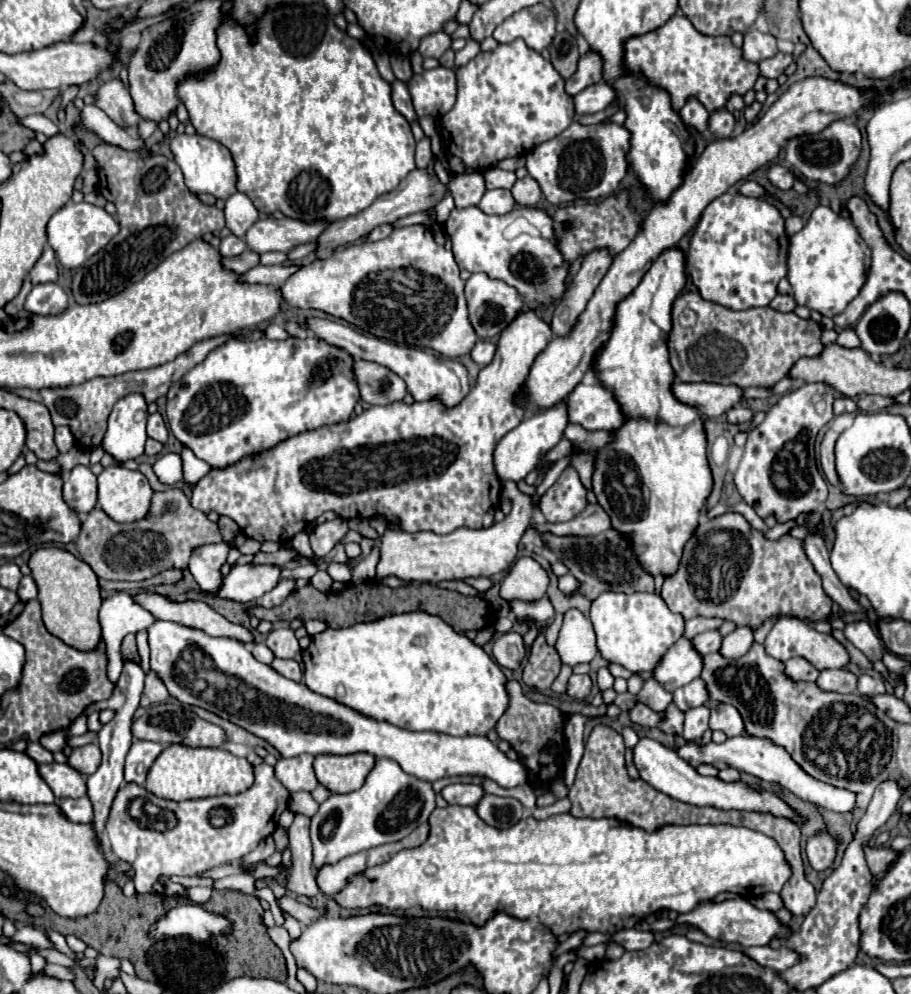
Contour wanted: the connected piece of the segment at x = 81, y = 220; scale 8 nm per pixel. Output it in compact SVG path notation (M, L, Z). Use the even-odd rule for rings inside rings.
M66 203L60 211L56 211L48 221L48 243L56 251L58 261L66 269L80 267L84 261L88 261L94 253L104 249L108 241L120 231L118 221L104 209L90 203Z

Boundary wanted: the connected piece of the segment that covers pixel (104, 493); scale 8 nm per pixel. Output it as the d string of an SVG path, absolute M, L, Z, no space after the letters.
M106 467L98 475L98 503L118 523L134 523L148 515L152 487L140 471Z

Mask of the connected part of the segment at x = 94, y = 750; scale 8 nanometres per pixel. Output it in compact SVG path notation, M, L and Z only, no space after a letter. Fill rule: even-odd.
M90 743L84 747L78 747L68 757L68 765L84 775L92 775L100 767L100 747L98 743Z

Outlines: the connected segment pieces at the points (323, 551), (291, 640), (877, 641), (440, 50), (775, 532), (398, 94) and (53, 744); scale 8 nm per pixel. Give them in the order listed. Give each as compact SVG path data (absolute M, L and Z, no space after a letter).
M336 517L334 521L326 521L322 525L318 525L312 533L310 533L310 545L316 557L326 557L328 551L346 535L348 525L344 519Z
M274 629L274 631L270 631L268 637L266 637L266 645L280 659L296 659L304 674L304 663L300 660L302 651L300 651L298 639L296 639L296 635L294 635L292 629Z
M856 621L856 623L848 623L846 629L844 629L844 635L846 639L856 647L860 649L868 659L880 659L882 657L882 651L884 651L884 645L882 645L882 639L876 631L876 627L870 623L870 621Z
M438 31L438 33L432 33L432 35L424 37L418 51L424 57L436 57L436 59L440 59L444 55L444 51L450 49L450 45L452 45L452 37L446 35L444 31Z
M788 521L783 524L776 524L774 527L767 530L765 535L766 537L768 537L768 539L776 540L780 538L782 535L787 534L789 530L793 528L795 525L795 521Z
M394 81L392 83L392 101L394 101L396 111L400 115L404 115L408 123L418 121L418 115L416 115L414 107L412 107L412 99L410 99L410 93L408 93L406 83L402 83L402 81Z
M62 729L62 731L54 731L54 733L48 733L40 739L42 747L56 753L56 751L64 751L68 747L68 729Z

